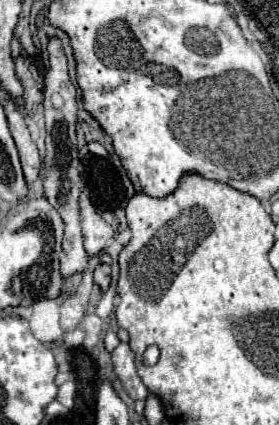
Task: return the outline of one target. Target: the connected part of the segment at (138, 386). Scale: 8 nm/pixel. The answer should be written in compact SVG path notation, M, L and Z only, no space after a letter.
M121 342L113 352L111 352L111 362L117 378L121 380L123 388L133 400L145 400L149 396L149 388L141 382L141 376L137 374L135 368L135 354L129 348L129 344Z

